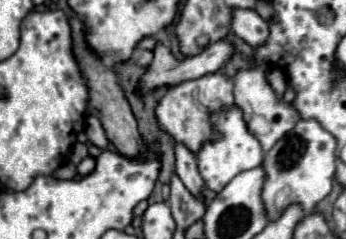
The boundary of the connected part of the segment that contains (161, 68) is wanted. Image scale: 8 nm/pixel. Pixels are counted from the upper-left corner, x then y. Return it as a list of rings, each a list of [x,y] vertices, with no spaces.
[[[224,38],[216,44],[210,44],[196,56],[174,60],[170,48],[158,42],[154,48],[154,60],[140,82],[142,92],[150,92],[158,86],[172,86],[184,80],[194,80],[210,72],[218,72],[232,58],[232,54],[234,54],[234,44]]]

